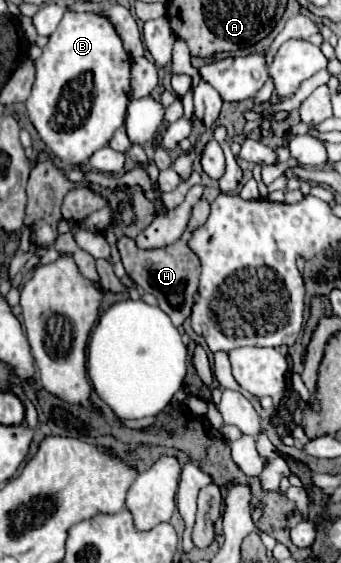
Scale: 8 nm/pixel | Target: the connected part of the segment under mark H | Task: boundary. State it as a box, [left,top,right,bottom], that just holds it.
[118,198,210,328]

